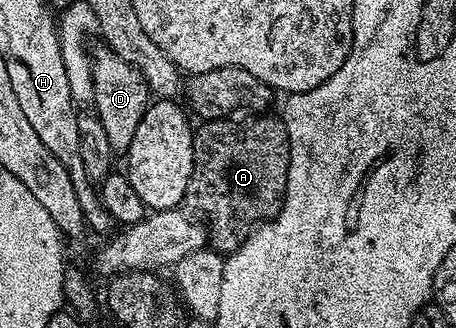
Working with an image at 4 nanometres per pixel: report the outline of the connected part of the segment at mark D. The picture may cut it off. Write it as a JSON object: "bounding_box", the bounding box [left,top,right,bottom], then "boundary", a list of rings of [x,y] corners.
{"bounding_box":[91,46,150,153],"boundary":[[[106,46],[91,53],[92,58],[92,98],[94,113],[110,140],[113,153],[127,153],[130,142],[134,140],[134,130],[138,130],[138,122],[142,122],[142,114],[146,114],[150,103],[148,83],[142,74],[130,62],[126,62],[109,50]]]}

